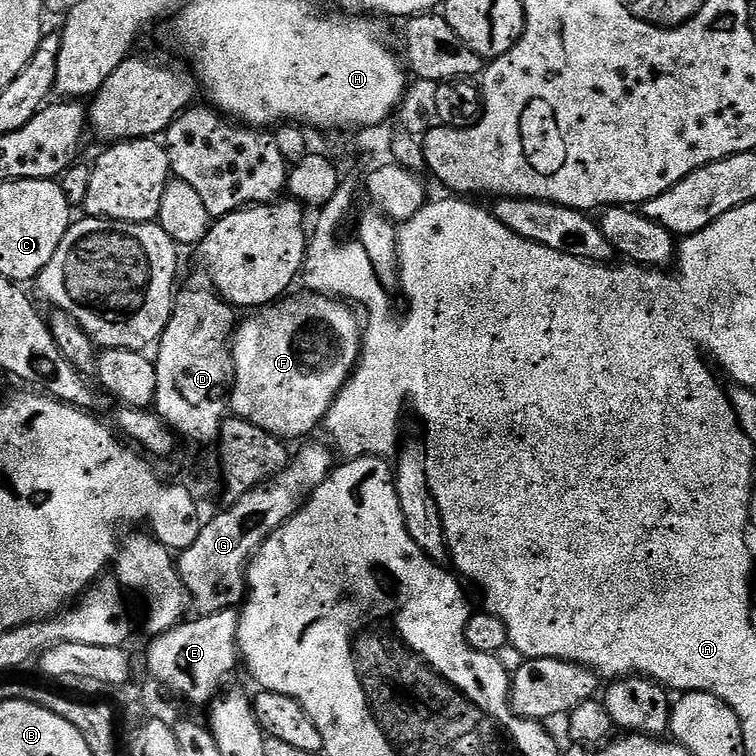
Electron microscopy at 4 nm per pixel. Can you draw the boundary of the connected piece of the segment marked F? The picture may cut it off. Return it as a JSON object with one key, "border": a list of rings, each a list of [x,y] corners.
{"border":[[[303,294],[296,296],[293,300],[289,298],[281,299],[279,302],[257,311],[253,320],[248,320],[237,327],[231,341],[232,350],[232,370],[234,379],[230,389],[230,408],[233,413],[241,420],[248,420],[254,426],[266,430],[272,436],[278,436],[285,441],[292,442],[295,436],[308,436],[316,427],[321,427],[322,421],[332,411],[332,405],[336,402],[336,397],[345,391],[349,383],[348,375],[357,371],[360,354],[362,351],[362,335],[360,336],[360,320],[352,313],[353,305],[351,303],[335,299],[330,296],[321,296],[319,294]]]}

